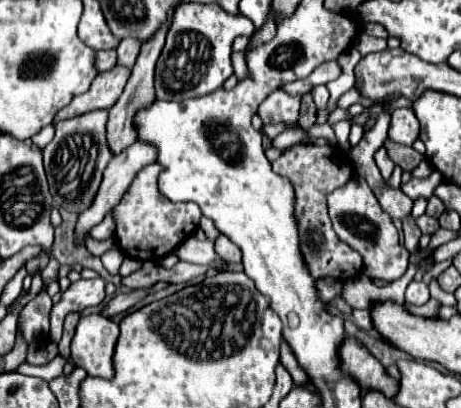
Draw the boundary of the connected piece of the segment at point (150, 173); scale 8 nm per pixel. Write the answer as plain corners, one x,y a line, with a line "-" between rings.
156,163
144,167
136,175
132,187
128,189
128,195
124,195
120,205
112,211
116,223
114,237
118,241
120,251
126,257
138,261
158,261
172,253
180,243
194,235
202,217
202,211
200,207
196,207
196,203
168,203
168,199
164,199
164,195
160,195
158,191
158,173
160,167
156,167

